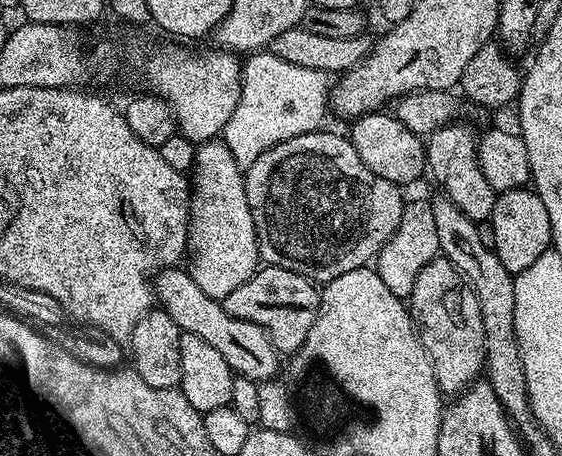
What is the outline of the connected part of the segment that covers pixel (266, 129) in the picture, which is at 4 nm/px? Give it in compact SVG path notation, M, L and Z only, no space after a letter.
M255 52L243 61L240 104L222 129L221 137L242 168L250 166L268 148L292 136L312 134L326 118L330 106L331 79L316 68L300 68L269 52Z

